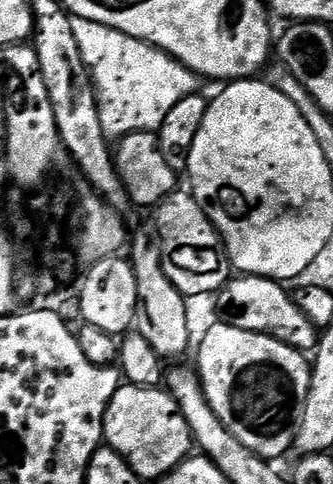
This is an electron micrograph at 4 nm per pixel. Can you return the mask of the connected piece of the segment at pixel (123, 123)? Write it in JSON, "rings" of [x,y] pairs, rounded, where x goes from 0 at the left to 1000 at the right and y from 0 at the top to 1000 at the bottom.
{"rings":[[[213,33],[210,43],[246,124],[294,192],[300,260],[312,260],[321,289],[351,293],[399,273],[471,275],[492,244],[505,244],[505,227],[517,227],[541,202],[598,188],[598,159],[502,107],[264,37]]]}

